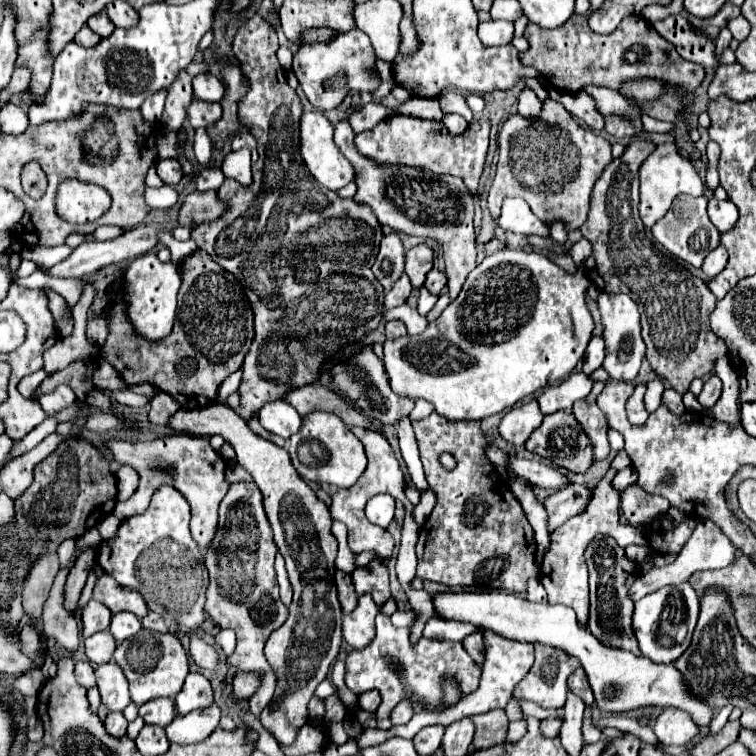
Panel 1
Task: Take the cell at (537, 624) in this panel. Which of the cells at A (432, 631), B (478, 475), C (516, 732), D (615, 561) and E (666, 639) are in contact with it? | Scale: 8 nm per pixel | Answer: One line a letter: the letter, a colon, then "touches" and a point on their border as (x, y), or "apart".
A: touches (457, 620)
B: touches (503, 591)
C: apart
D: touches (598, 638)
E: touches (656, 662)

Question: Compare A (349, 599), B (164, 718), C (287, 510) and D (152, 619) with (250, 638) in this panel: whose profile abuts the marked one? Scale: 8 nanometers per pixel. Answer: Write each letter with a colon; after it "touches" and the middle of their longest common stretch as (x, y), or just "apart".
A: apart
B: apart
C: touches (270, 664)
D: apart

